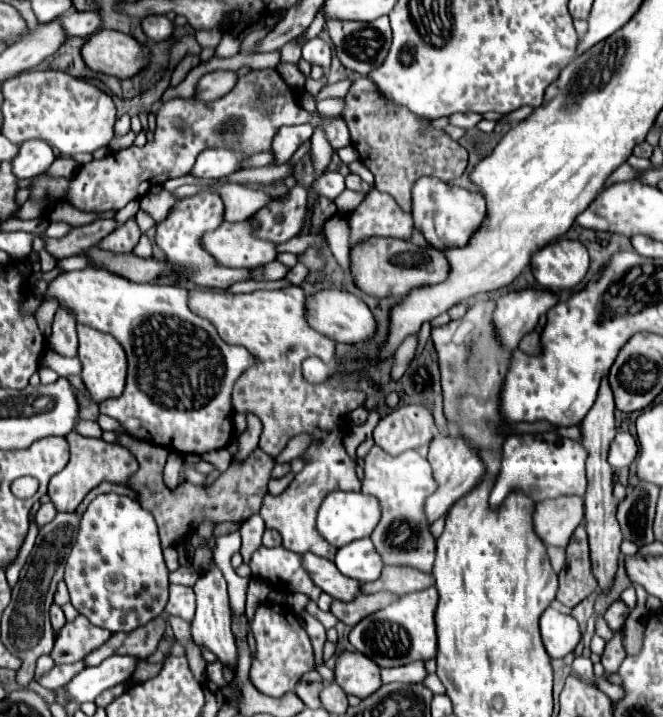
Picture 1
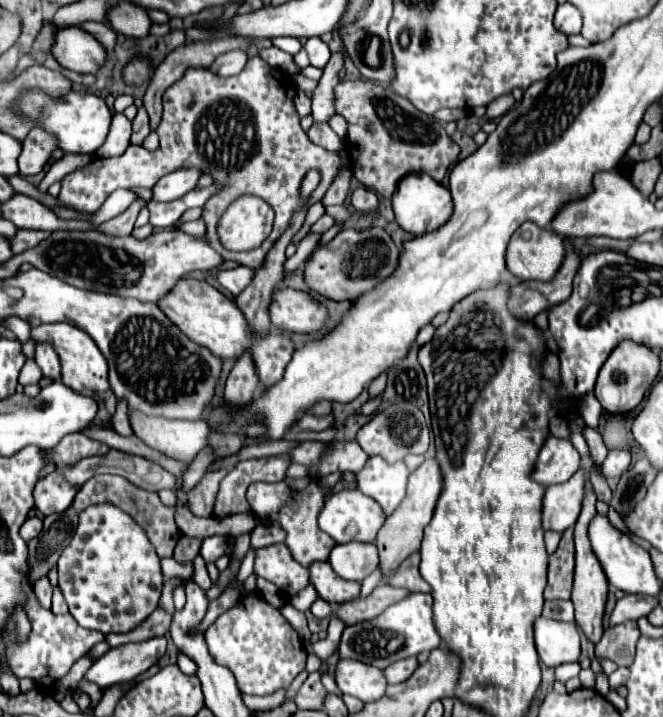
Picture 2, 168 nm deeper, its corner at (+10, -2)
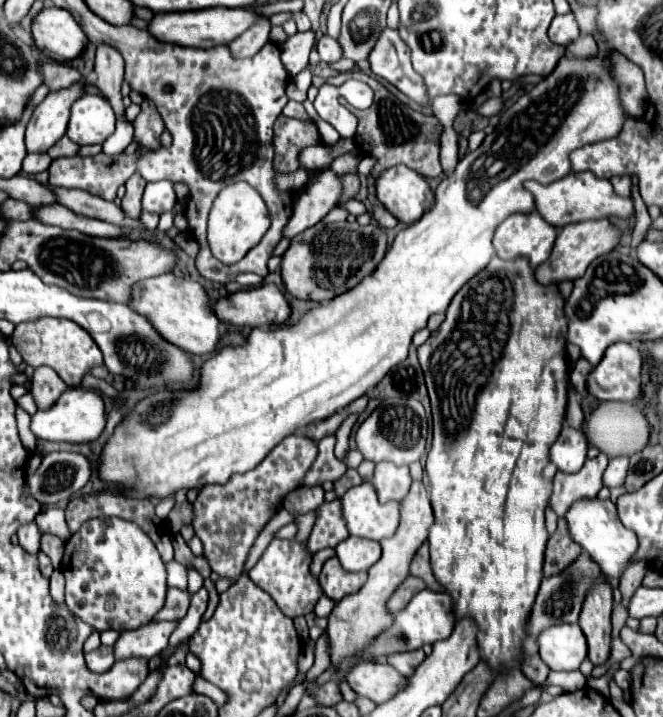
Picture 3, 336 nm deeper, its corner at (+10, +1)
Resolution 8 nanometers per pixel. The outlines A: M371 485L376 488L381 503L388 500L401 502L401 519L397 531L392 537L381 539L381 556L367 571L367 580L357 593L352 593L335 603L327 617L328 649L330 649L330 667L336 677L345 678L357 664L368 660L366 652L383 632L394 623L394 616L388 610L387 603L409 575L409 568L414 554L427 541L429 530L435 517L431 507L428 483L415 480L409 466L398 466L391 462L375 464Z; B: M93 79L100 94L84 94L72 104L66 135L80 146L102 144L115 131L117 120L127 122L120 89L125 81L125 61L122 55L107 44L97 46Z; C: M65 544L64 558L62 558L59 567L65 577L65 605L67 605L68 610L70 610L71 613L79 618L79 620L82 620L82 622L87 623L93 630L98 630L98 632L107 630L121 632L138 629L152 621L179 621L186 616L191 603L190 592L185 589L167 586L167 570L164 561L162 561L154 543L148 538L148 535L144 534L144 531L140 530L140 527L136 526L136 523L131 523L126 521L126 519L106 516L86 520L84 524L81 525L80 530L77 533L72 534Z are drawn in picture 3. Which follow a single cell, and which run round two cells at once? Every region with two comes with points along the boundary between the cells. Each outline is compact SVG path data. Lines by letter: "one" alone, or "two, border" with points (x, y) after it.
A: two, border (414, 479), (409, 486), (409, 490), (400, 501)
B: two, border (100, 94), (111, 106), (117, 119)
C: two, border (167, 586), (164, 603), (154, 615), (153, 620)

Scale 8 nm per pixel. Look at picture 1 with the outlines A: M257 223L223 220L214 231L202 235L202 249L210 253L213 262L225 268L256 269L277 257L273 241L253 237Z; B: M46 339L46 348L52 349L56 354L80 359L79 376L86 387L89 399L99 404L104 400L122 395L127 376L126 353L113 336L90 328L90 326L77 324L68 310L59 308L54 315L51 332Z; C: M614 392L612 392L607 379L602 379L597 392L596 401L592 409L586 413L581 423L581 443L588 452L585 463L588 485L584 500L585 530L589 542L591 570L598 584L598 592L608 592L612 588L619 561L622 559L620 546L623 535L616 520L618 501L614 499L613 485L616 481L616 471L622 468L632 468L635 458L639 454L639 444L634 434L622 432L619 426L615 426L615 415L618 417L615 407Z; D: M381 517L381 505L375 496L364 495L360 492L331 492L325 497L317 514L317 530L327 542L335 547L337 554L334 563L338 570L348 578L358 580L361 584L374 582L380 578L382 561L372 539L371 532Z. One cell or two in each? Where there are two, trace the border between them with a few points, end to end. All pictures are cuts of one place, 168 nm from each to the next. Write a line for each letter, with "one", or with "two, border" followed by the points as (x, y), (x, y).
A: one
B: two, border (77, 324), (75, 326), (78, 342), (77, 356)
C: two, border (619, 429), (609, 444), (607, 453), (607, 461), (615, 472)
D: two, border (369, 537), (355, 539), (345, 543), (336, 550)

